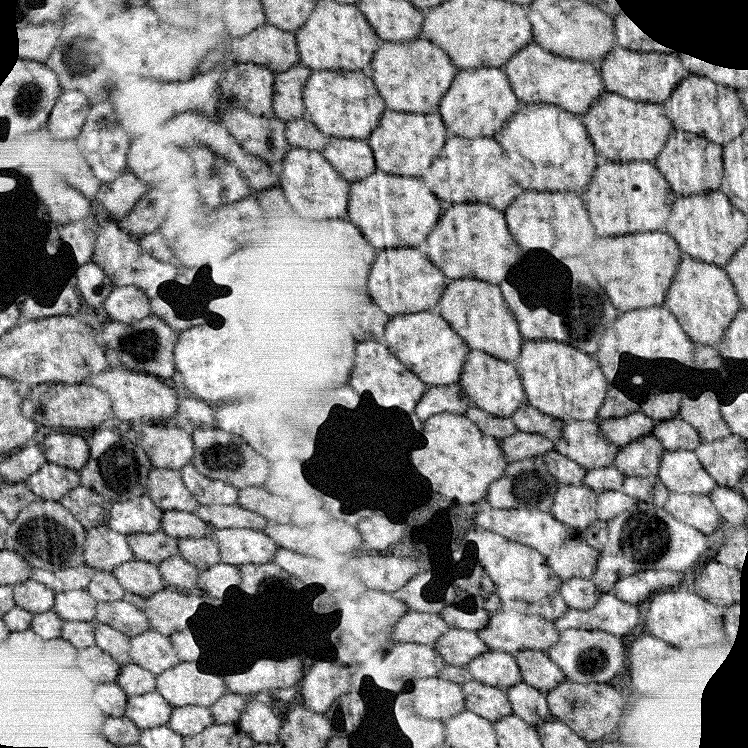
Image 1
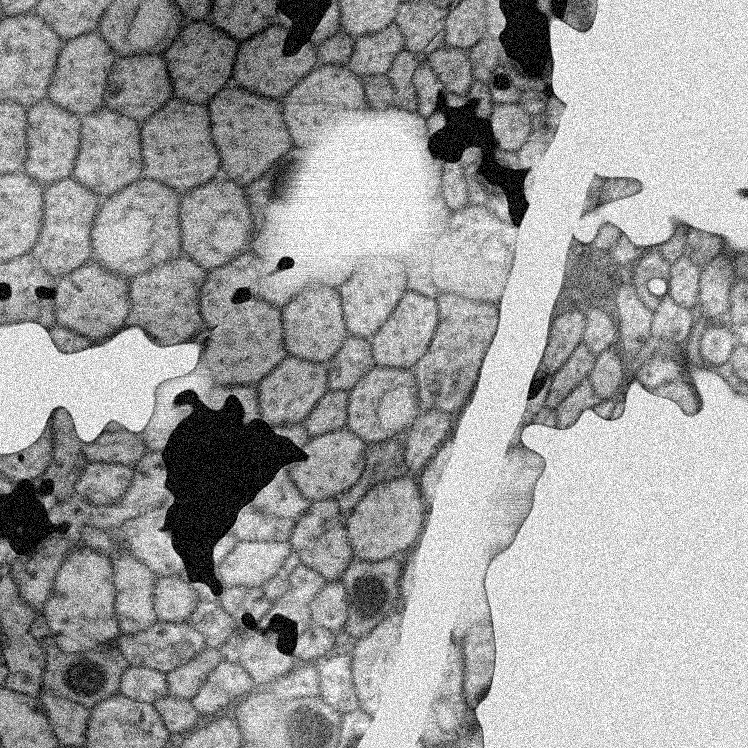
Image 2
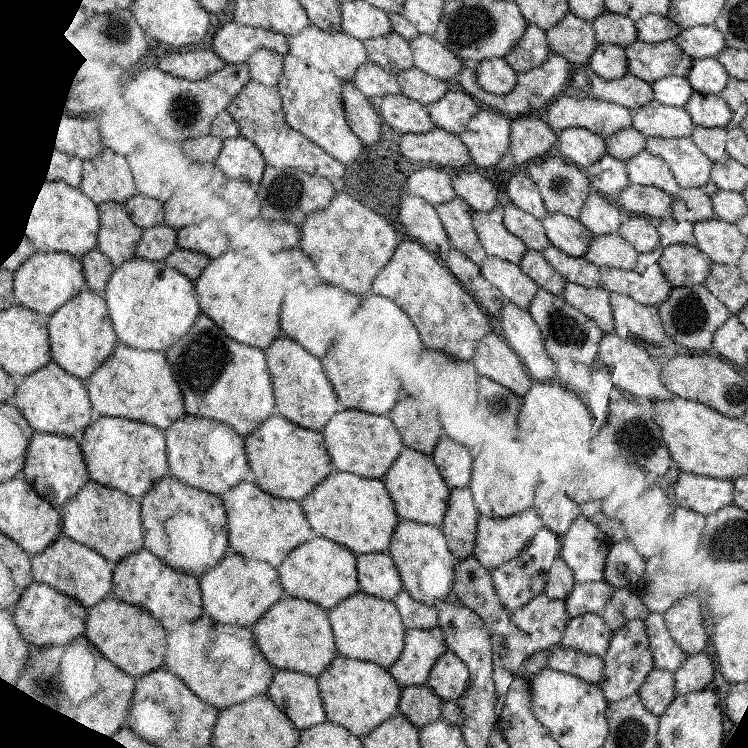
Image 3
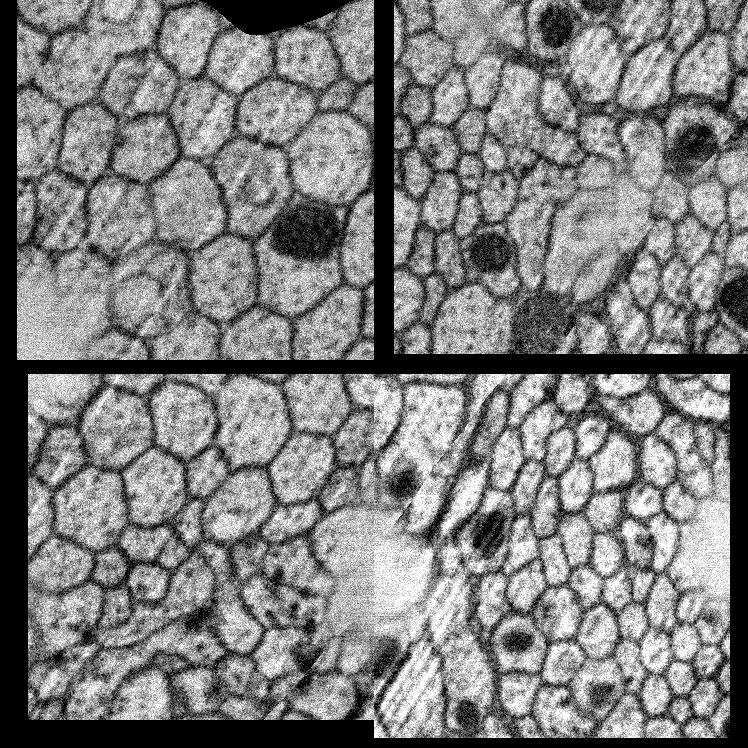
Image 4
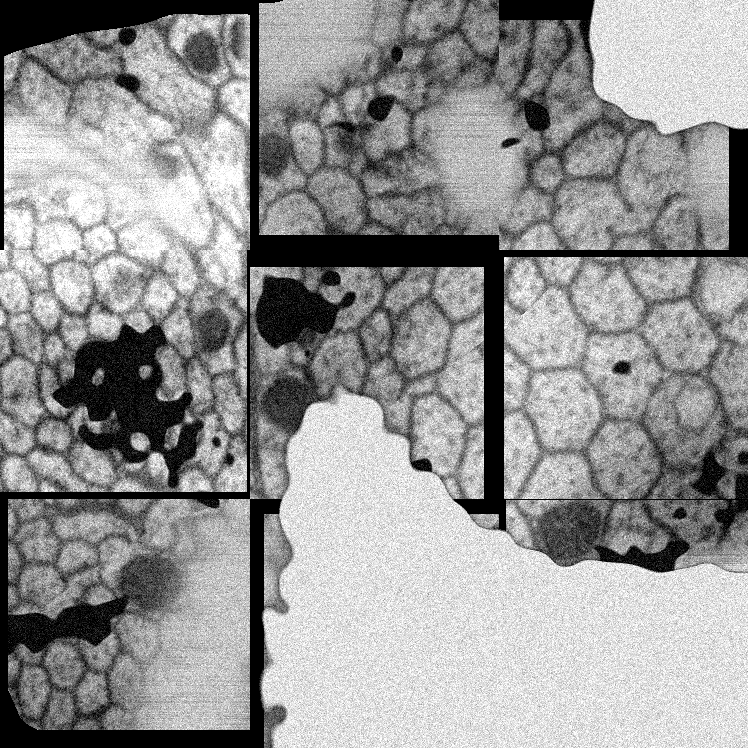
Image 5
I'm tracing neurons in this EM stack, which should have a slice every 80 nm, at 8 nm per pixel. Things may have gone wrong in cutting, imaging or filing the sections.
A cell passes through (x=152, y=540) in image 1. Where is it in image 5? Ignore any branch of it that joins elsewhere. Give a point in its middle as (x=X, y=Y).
(x=98, y=323)

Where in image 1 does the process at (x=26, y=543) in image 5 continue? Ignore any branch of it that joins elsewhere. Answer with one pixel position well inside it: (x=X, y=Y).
(x=303, y=731)

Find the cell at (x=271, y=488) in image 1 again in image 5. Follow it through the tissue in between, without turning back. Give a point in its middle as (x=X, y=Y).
(x=228, y=405)

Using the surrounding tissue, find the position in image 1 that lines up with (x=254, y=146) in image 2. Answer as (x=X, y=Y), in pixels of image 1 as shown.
(x=623, y=274)

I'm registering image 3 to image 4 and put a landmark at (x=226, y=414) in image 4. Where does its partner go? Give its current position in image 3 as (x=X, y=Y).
(x=335, y=529)

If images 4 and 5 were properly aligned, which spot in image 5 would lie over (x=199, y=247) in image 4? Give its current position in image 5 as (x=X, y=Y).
(x=660, y=477)

